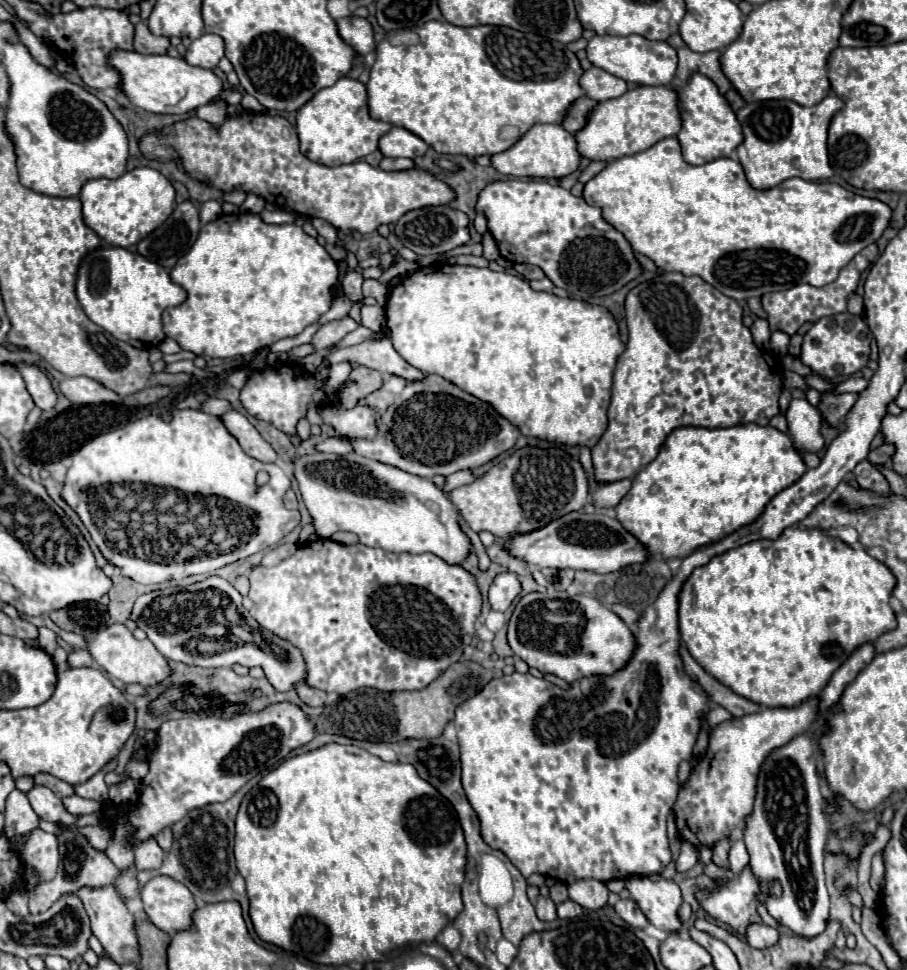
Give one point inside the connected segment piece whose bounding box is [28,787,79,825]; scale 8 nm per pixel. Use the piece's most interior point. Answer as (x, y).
(49, 807)

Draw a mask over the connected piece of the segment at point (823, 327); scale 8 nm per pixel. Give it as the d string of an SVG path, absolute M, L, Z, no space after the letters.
M838 313L838 315L822 317L804 335L800 359L820 377L826 377L826 379L850 377L858 373L862 367L866 367L868 357L870 357L870 341L872 341L872 333L862 317L852 315L852 313Z

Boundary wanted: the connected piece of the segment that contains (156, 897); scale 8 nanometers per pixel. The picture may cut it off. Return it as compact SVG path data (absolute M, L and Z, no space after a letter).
M154 877L142 887L142 903L144 911L152 919L152 923L174 935L178 931L188 931L194 925L194 911L198 909L192 893L172 881L170 877Z

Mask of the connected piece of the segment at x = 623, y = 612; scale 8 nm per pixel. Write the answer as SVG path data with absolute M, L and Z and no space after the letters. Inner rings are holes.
M616 603L616 605L612 605L610 609L612 609L612 611L614 611L614 613L616 613L616 615L618 615L618 617L628 625L628 627L632 627L632 625L636 623L638 613L636 613L636 611L632 611L632 609L628 609L626 605L618 605L618 603Z

